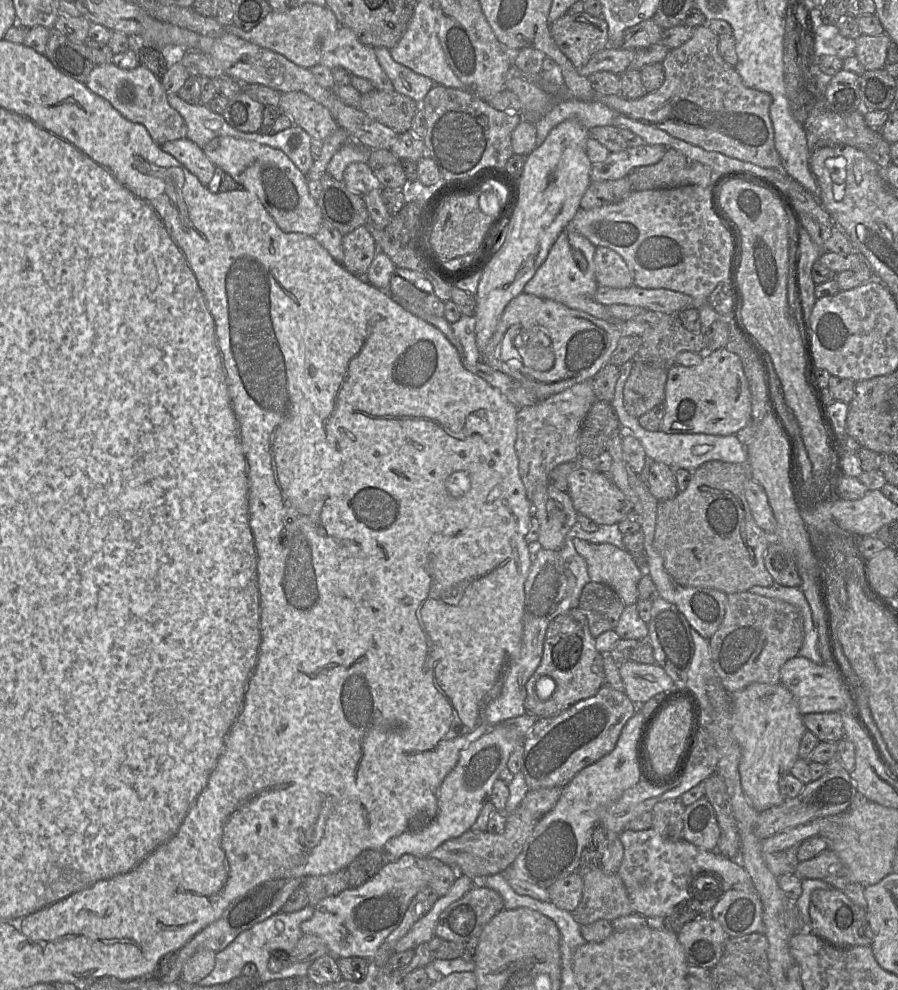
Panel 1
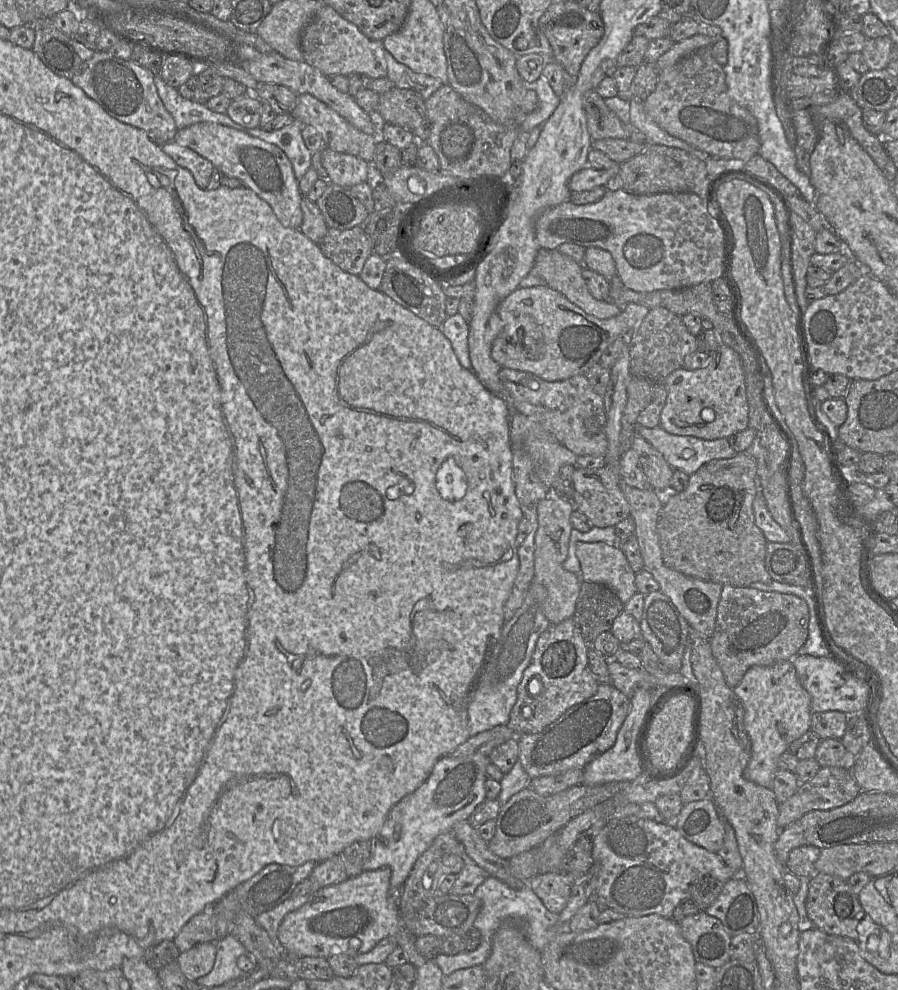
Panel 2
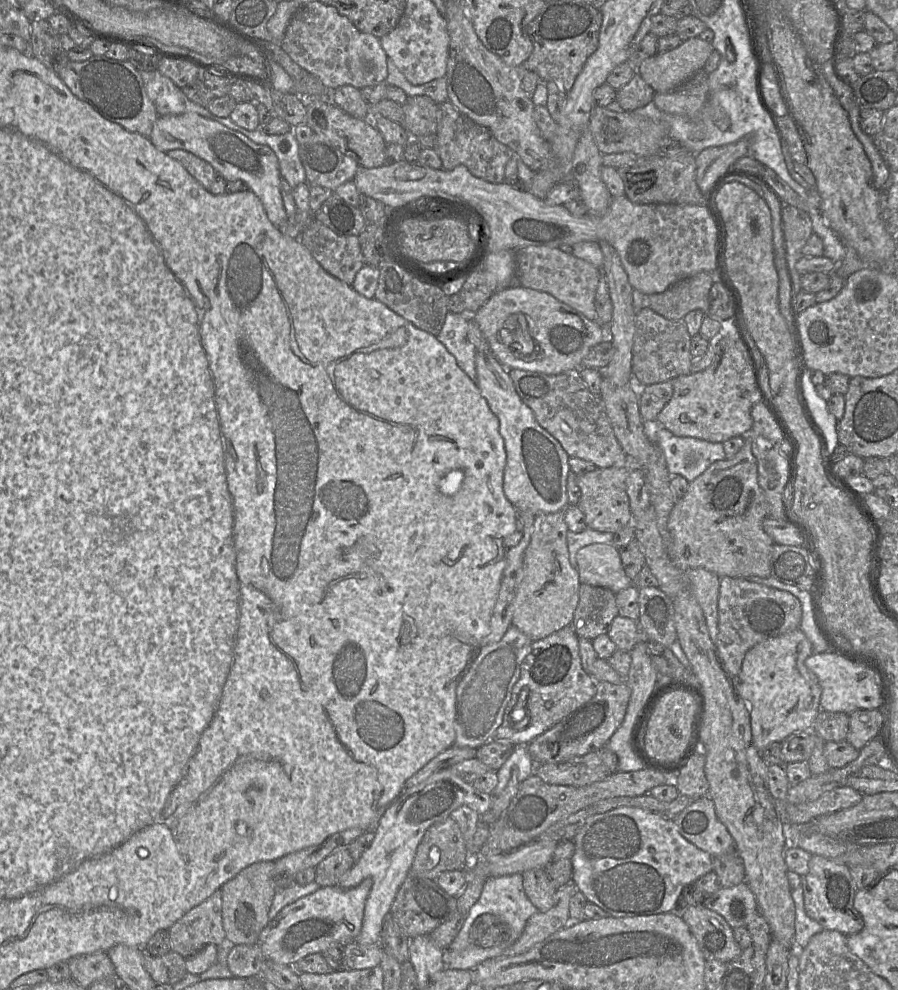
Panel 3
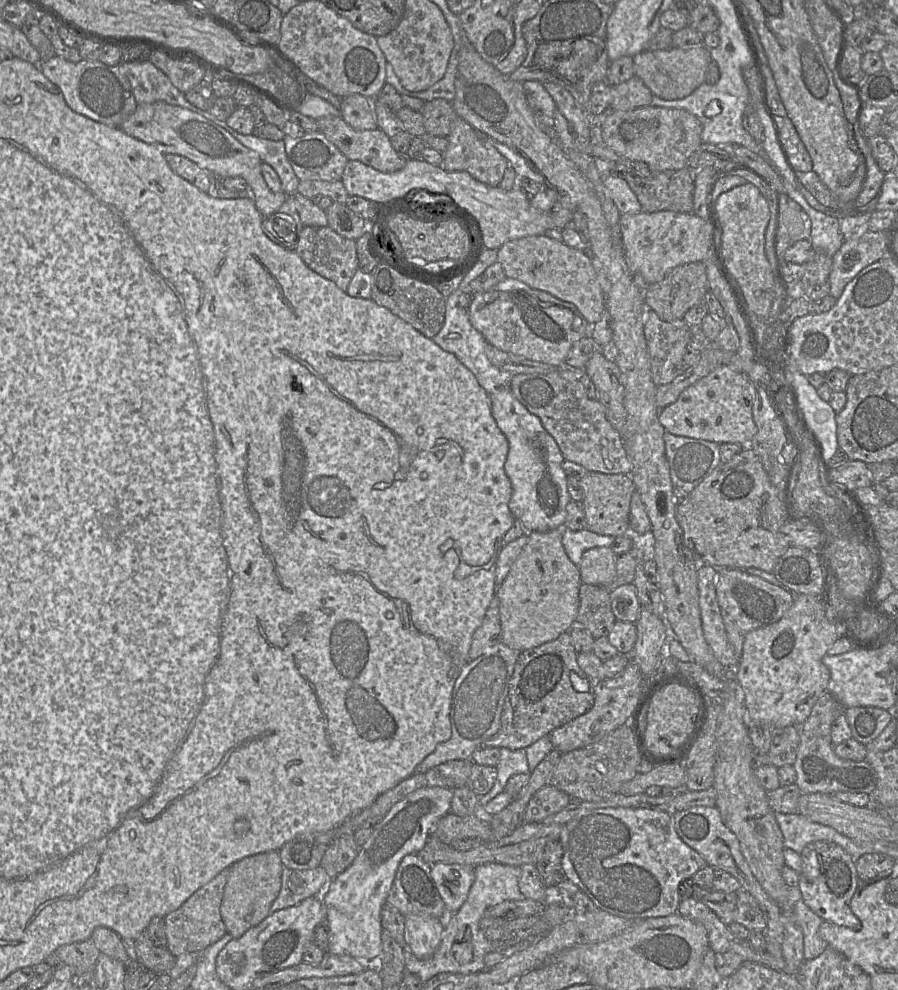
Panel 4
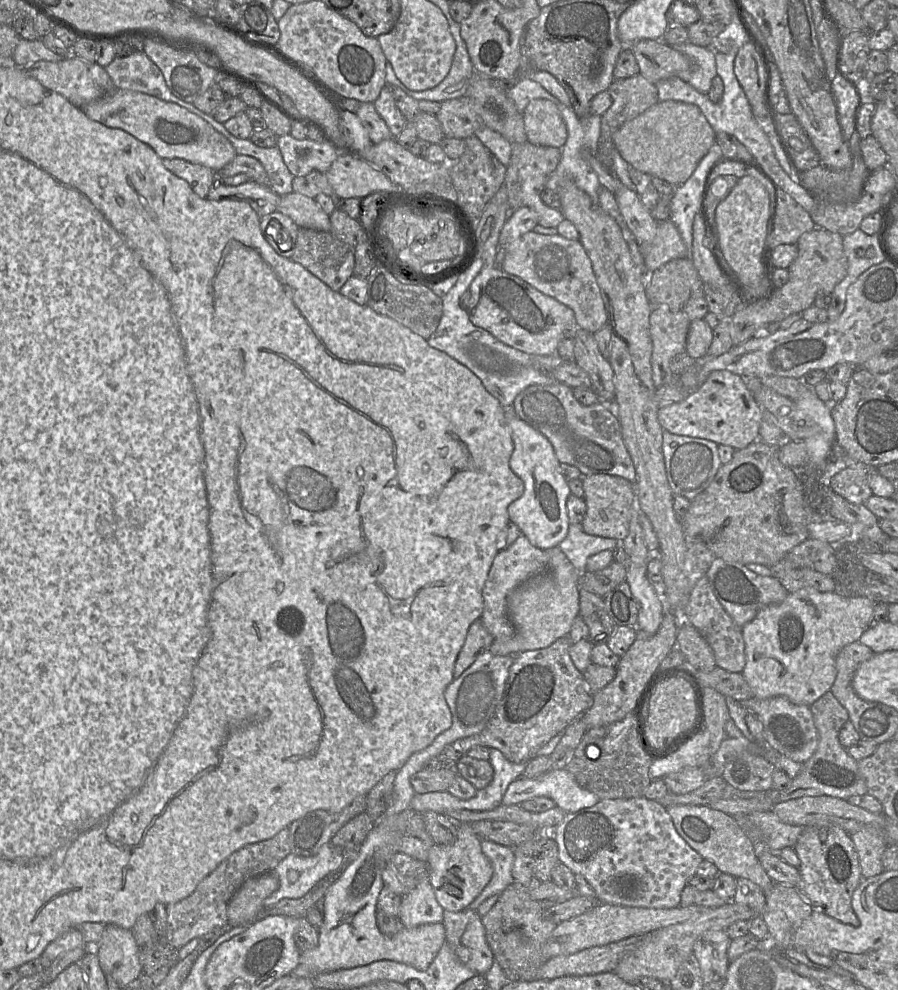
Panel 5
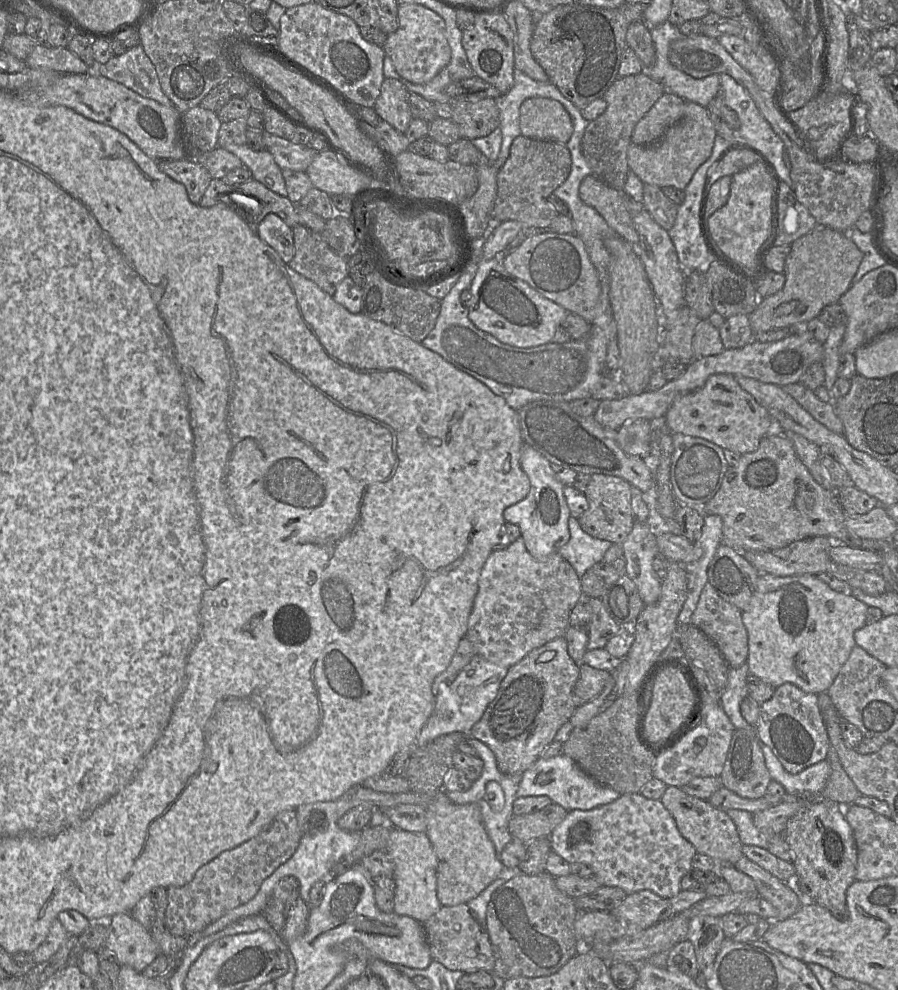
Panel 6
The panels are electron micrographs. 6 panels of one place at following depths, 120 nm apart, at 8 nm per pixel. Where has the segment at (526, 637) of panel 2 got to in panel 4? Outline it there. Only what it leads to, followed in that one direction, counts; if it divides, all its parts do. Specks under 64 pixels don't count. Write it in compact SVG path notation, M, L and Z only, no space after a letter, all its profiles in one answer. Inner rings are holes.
M500 642L463 667L452 691L449 715L451 737L438 744L434 751L416 767L414 773L425 773L451 760L469 760L475 750L483 747L484 742L499 731L503 705L519 654L520 651Z

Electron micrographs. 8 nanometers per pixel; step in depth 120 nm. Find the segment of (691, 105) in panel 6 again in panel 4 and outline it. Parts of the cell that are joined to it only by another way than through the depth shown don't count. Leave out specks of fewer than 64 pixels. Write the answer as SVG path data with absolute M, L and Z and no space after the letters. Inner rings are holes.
M648 105L629 111L613 111L600 123L600 130L603 142L615 153L631 161L641 161L646 163L652 172L674 171L688 167L688 159L703 144L701 139L702 123L700 120L692 113L678 108L666 108Z

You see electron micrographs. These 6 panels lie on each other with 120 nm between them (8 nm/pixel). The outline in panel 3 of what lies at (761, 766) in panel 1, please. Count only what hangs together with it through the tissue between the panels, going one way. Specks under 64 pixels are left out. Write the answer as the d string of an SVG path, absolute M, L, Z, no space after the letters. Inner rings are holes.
M800 629L790 631L781 636L766 640L752 647L745 655L740 673L735 677L735 687L739 696L748 705L748 711L750 713L750 723L752 730L753 743L757 750L760 752L764 750L768 745L774 742L782 742L789 735L799 731L812 731L814 721L820 710L820 698L821 698L821 686L815 674L813 674L805 665L805 660L813 654L812 645L806 638L804 633Z

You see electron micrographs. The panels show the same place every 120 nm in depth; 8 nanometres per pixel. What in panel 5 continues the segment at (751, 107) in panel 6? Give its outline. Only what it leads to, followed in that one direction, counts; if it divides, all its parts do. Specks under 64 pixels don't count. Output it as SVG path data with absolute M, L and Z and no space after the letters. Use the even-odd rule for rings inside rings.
M733 15L729 25L718 35L719 38L730 40L731 49L728 53L715 53L715 64L718 76L721 78L724 91L718 103L712 102L708 94L701 93L678 77L662 79L655 83L660 102L672 100L696 105L706 117L712 129L725 132L736 137L751 153L757 163L772 177L778 189L789 194L809 214L816 205L815 198L802 186L802 177L794 173L789 158L782 145L780 137L770 121L768 114L761 121L761 126L755 119L746 95L734 74L734 59L739 49L747 42L745 32Z

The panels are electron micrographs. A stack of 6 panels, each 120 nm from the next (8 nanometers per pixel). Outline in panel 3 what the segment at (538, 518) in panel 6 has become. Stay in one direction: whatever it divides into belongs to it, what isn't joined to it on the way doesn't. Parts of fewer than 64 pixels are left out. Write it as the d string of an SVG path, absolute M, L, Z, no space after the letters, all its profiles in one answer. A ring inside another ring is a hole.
M477 352L475 366L477 386L499 420L499 432L505 444L503 490L506 498L517 511L528 511L535 515L565 509L568 506L567 477L571 472L569 455L559 441L539 425L532 410L516 392L508 369L493 353Z

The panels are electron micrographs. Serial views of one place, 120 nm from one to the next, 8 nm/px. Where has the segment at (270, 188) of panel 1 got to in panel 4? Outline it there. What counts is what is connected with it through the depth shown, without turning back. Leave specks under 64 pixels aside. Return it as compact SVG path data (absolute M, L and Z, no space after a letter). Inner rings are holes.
M163 101L138 105L119 128L127 135L155 147L162 154L183 156L222 179L243 178L257 210L263 217L278 212L288 198L283 192L274 193L269 189L261 174L262 160L258 153L242 145L225 129L191 110Z

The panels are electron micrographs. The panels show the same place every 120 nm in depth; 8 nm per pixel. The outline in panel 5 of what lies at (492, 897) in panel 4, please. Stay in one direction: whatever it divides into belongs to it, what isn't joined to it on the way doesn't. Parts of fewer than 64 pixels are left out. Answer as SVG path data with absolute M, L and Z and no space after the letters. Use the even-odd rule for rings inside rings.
M483 839L482 851L490 860L493 874L483 891L470 903L469 909L477 911L479 905L493 895L500 895L510 884L514 882L512 867L515 853L512 847L498 845L497 843Z

